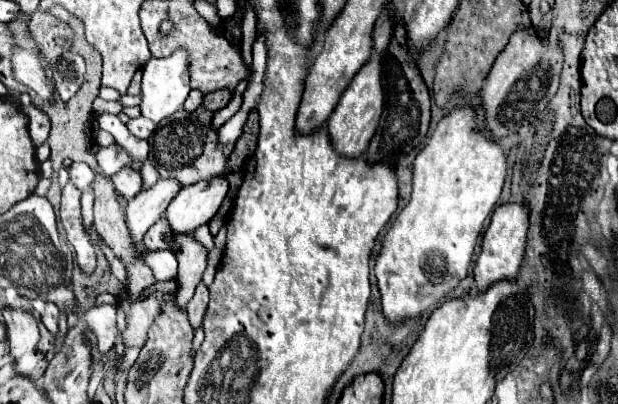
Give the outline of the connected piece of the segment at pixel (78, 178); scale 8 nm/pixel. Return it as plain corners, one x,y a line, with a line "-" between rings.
73,162
69,168
69,176
71,182
79,188
79,190
87,190
95,178
95,170
91,170
85,162

